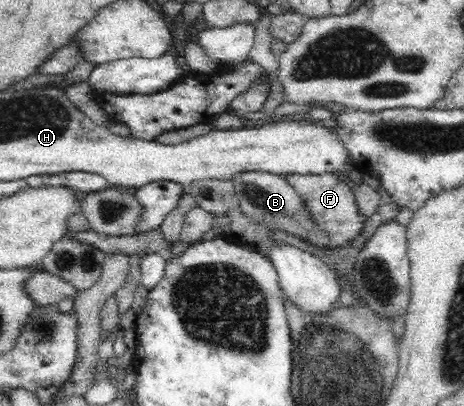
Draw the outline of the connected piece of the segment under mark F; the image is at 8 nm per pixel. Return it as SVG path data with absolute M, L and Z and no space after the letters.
M297 173L287 174L285 177L297 191L298 196L304 200L304 206L308 210L308 214L312 216L313 223L316 223L316 226L328 236L331 248L343 246L363 228L366 218L357 209L353 190L349 188L349 184L343 178L337 178L335 174L301 176Z

